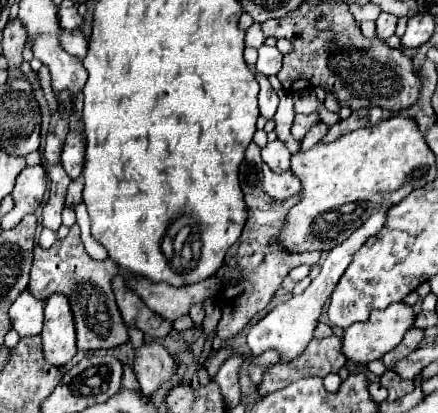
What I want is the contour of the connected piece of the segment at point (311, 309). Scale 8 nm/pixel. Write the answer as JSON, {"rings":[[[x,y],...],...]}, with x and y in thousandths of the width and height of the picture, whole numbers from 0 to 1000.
{"rings":[[[874,494],[865,508],[856,508],[856,513],[847,518],[847,528],[838,528],[838,538],[829,538],[829,547],[820,547],[779,596],[765,596],[765,600],[747,615],[747,625],[742,625],[742,634],[737,634],[737,644],[733,644],[728,668],[710,683],[710,692],[705,692],[687,717],[669,717],[664,726],[655,726],[655,731],[628,741],[600,775],[591,775],[582,789],[573,789],[573,799],[568,799],[568,809],[564,809],[564,838],[568,838],[568,847],[573,847],[573,867],[582,867],[582,862],[591,862],[596,852],[623,843],[623,847],[632,847],[632,852],[642,857],[642,877],[651,877],[651,872],[664,872],[664,867],[683,862],[683,857],[696,847],[696,838],[701,838],[701,833],[710,828],[710,818],[715,818],[715,799],[719,799],[719,785],[724,785],[724,775],[728,775],[728,765],[733,765],[733,751],[737,751],[742,731],[751,726],[751,717],[760,712],[760,702],[765,702],[774,673],[783,668],[783,659],[788,659],[792,644],[801,639],[806,615],[811,615],[847,571],[856,571],[856,567],[879,547],[879,538],[884,538],[884,513],[888,513],[888,499],[879,499],[879,494]]]}

